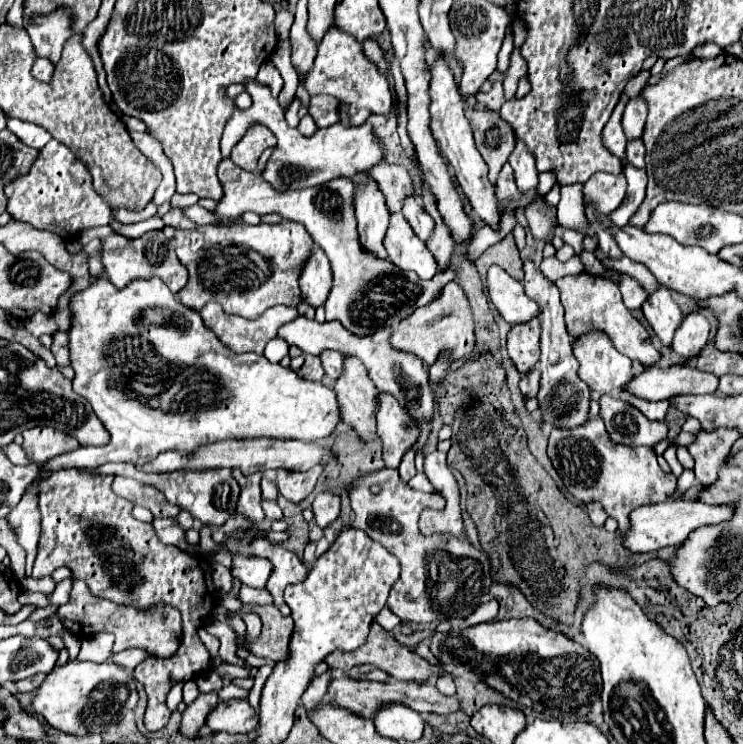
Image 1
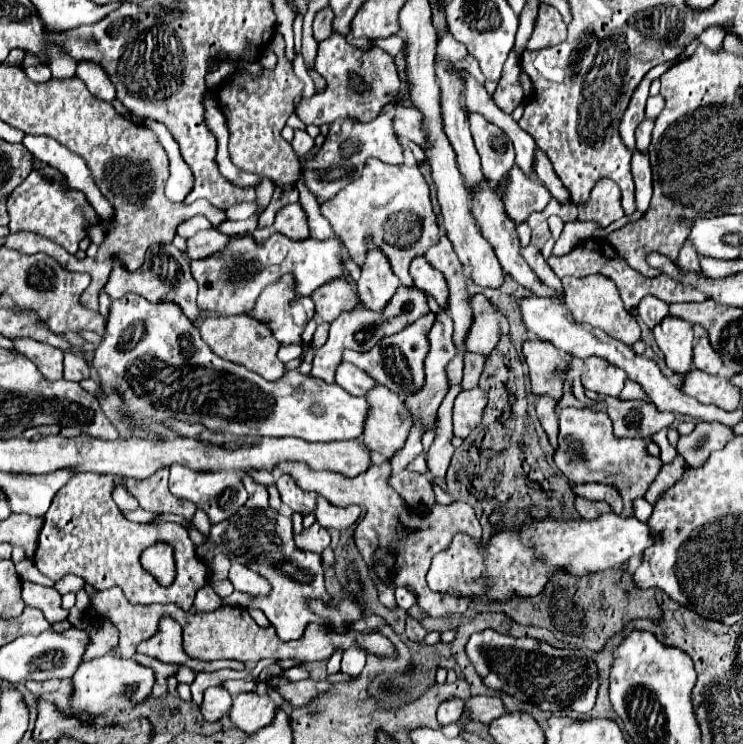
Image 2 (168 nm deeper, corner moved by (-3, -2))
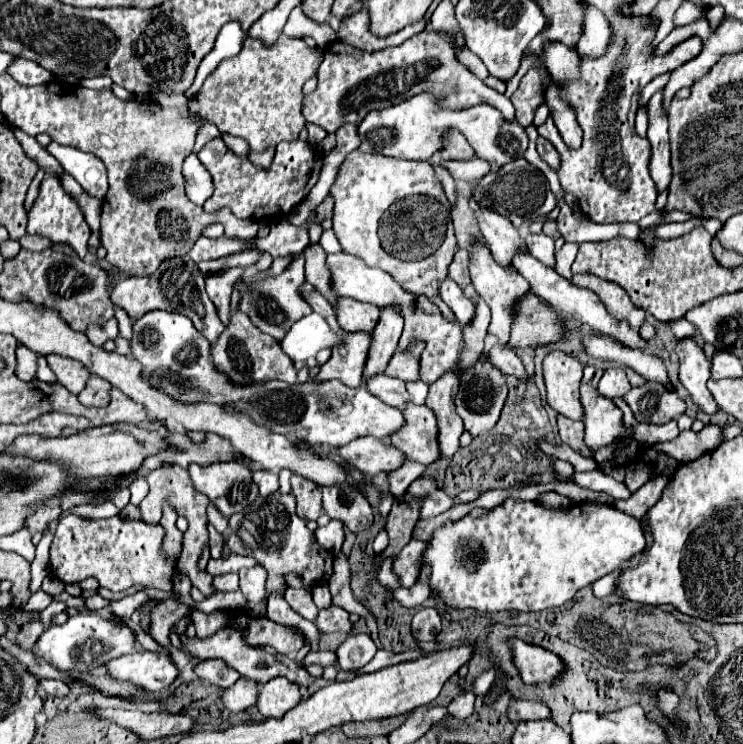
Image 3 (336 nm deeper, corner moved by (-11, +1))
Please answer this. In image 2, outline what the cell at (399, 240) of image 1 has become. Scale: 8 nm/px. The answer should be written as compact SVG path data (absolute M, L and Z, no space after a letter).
M421 255L413 257L413 261L409 265L409 273L419 289L427 291L439 305L445 305L445 299L449 295L447 281L443 275L439 275L439 271L435 267L431 267L431 263L427 263L425 257L421 257Z

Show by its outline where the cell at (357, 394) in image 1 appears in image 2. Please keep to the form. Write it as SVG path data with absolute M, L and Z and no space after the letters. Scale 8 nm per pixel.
M383 385L369 389L365 399L369 403L369 411L361 443L367 445L369 451L377 451L389 459L399 447L403 447L411 427L411 415L407 415L407 409L403 407L403 397Z

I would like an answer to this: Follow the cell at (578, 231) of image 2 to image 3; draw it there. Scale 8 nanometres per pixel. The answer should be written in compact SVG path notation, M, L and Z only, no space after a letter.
M565 244L561 250L557 250L555 252L555 270L559 272L559 274L563 274L567 280L571 280L573 278L573 274L571 274L571 264L573 264L573 260L575 260L575 256L577 256L577 244Z

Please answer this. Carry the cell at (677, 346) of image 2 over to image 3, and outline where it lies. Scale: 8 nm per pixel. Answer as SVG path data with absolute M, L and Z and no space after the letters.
M683 340L677 346L677 354L681 362L681 368L679 368L681 384L689 390L699 410L703 410L705 414L715 414L717 404L707 388L707 380L711 378L711 372L709 372L709 360L703 354L703 348L697 346L693 340Z

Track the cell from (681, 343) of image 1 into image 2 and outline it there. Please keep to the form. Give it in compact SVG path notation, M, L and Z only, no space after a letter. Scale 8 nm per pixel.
M701 337L693 345L693 365L701 371L707 371L709 375L717 375L723 367L721 357L715 353L715 349L709 343L709 337Z

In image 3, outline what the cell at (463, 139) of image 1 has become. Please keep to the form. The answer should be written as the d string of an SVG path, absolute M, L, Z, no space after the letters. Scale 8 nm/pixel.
M519 254L519 256L515 256L515 270L517 270L525 280L529 280L531 292L537 294L537 296L541 296L541 300L549 302L555 310L559 310L559 312L563 312L563 314L569 314L571 318L579 320L581 324L589 326L591 330L595 330L595 332L599 332L599 334L603 334L603 336L611 336L611 340L615 340L615 342L619 342L619 344L625 344L627 348L639 348L639 350L647 348L647 340L643 340L643 338L639 336L639 332L629 326L629 322L613 318L613 316L605 310L605 306L603 306L603 302L599 300L599 296L595 296L595 292L585 290L585 288L577 288L575 284L571 284L569 280L565 280L563 276L559 276L553 268L549 268L549 266L541 264L539 260L535 260L531 254Z

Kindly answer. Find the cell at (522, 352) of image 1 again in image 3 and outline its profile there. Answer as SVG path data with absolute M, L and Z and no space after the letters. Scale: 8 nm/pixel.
M551 352L543 360L543 376L547 386L547 404L561 416L583 420L583 404L579 400L579 384L583 366L565 352Z

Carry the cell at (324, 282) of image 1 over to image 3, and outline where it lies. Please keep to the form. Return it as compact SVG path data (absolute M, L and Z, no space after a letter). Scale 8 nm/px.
M339 298L337 320L345 332L373 332L379 322L379 308L375 304Z

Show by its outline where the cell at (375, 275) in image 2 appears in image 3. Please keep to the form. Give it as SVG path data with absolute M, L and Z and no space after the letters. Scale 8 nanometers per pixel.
M381 310L381 318L379 318L379 324L375 326L371 346L369 346L367 364L363 370L363 384L369 378L385 372L391 356L397 350L401 332L403 332L403 320L399 320L399 316L395 316L395 312Z

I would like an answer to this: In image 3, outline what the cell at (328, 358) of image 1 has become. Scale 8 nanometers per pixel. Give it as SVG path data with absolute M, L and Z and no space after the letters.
M385 374L375 376L375 380L371 380L371 384L365 384L365 386L371 394L375 394L383 402L387 402L389 406L395 406L399 410L403 410L411 400L409 392L405 388L405 382L391 378L391 376L385 376Z

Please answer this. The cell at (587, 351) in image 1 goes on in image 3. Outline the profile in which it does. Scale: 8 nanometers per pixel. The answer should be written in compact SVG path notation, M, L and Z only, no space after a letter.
M613 366L613 368L605 370L597 388L605 398L617 398L617 396L621 398L631 390L631 384L625 376L625 370L621 366Z

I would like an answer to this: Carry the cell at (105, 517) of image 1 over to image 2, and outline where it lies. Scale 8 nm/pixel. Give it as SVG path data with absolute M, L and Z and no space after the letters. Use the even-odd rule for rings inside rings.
M77 473L67 485L57 491L49 511L45 513L45 523L33 557L37 569L53 581L59 581L63 575L73 573L87 579L87 583L91 583L95 589L121 587L123 595L133 605L177 603L183 611L189 611L193 607L195 593L209 583L207 565L197 557L195 545L191 543L185 527L167 521L155 525L133 523L125 519L125 515L113 501L113 489L119 483L123 483L123 477L117 475ZM157 541L167 543L175 549L177 577L167 587L163 587L139 563L141 551Z

